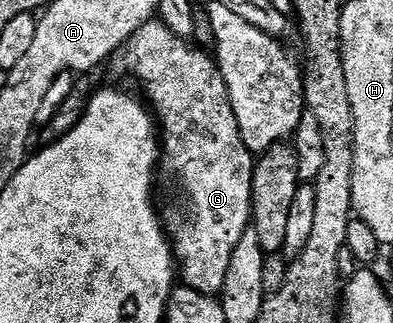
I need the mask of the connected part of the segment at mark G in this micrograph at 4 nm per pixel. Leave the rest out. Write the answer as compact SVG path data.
M153 19L145 23L125 43L118 54L118 60L120 60L121 71L129 73L144 88L145 94L143 93L143 96L146 98L158 126L160 160L154 178L154 193L158 198L160 224L164 226L164 234L168 236L168 243L172 246L172 255L175 264L178 266L179 280L190 286L194 291L205 293L208 297L216 297L222 291L226 281L226 270L230 267L230 255L234 253L234 247L238 245L238 239L250 227L252 218L252 166L254 164L254 154L248 150L246 143L242 143L242 135L238 131L238 119L234 119L234 107L230 103L226 79L222 79L222 71L219 65L205 50L197 47L191 40L174 35L174 31L170 31L170 27L166 27L159 19Z

